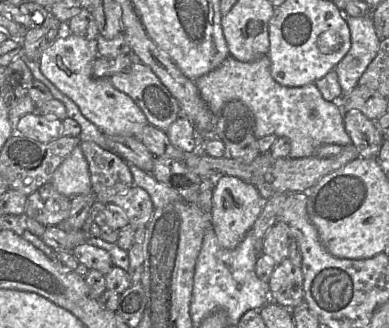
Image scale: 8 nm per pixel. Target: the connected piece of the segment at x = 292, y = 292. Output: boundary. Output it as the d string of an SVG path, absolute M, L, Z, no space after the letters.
M289 258L275 266L269 280L270 300L293 309L304 300L302 268L294 265Z

